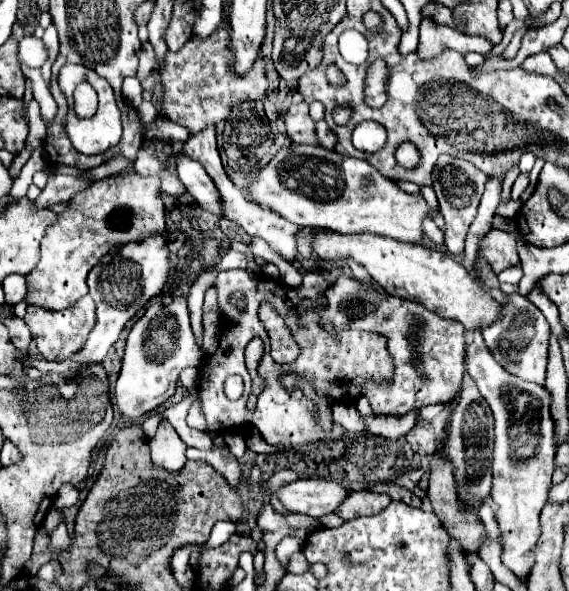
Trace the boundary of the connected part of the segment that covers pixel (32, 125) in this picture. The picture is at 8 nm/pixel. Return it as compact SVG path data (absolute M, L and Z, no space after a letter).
M31 100L27 112L29 112L29 140L27 140L27 148L35 148L37 150L37 148L43 146L45 136L47 136L47 128L45 128L45 122L41 120L37 100Z

